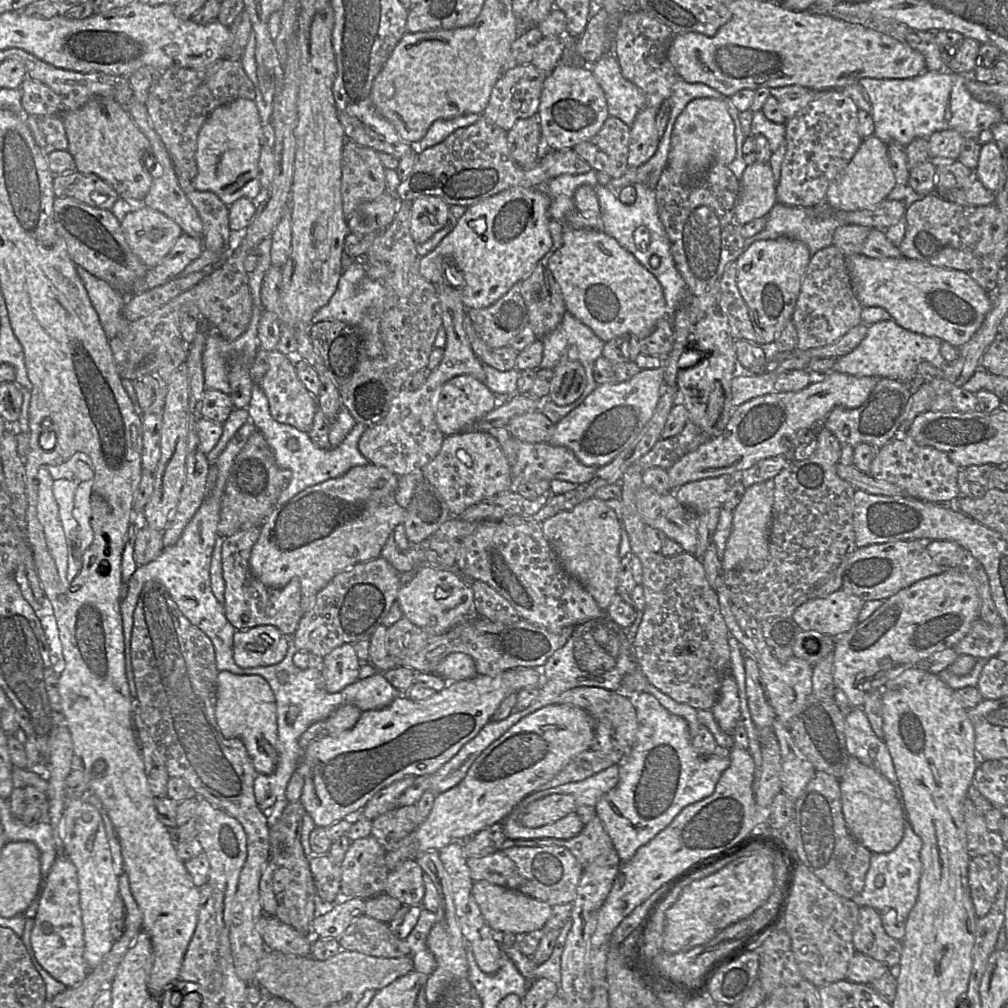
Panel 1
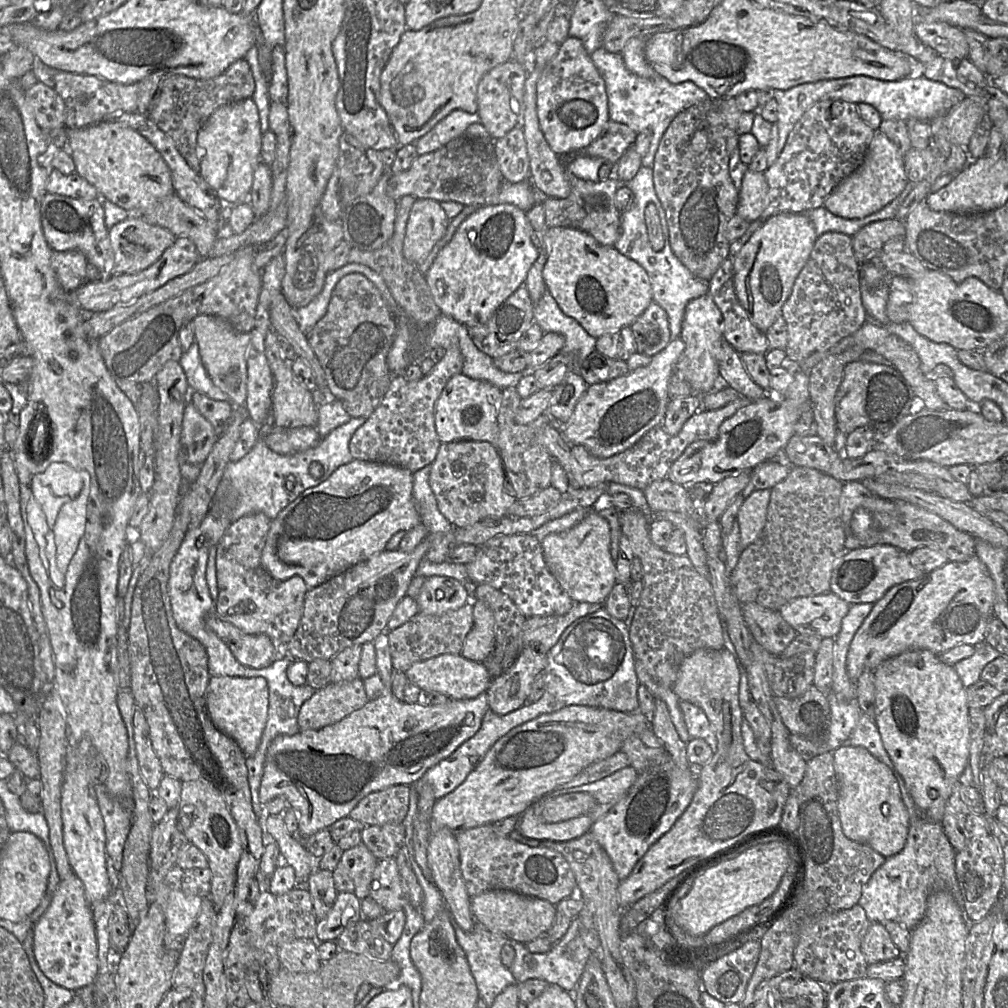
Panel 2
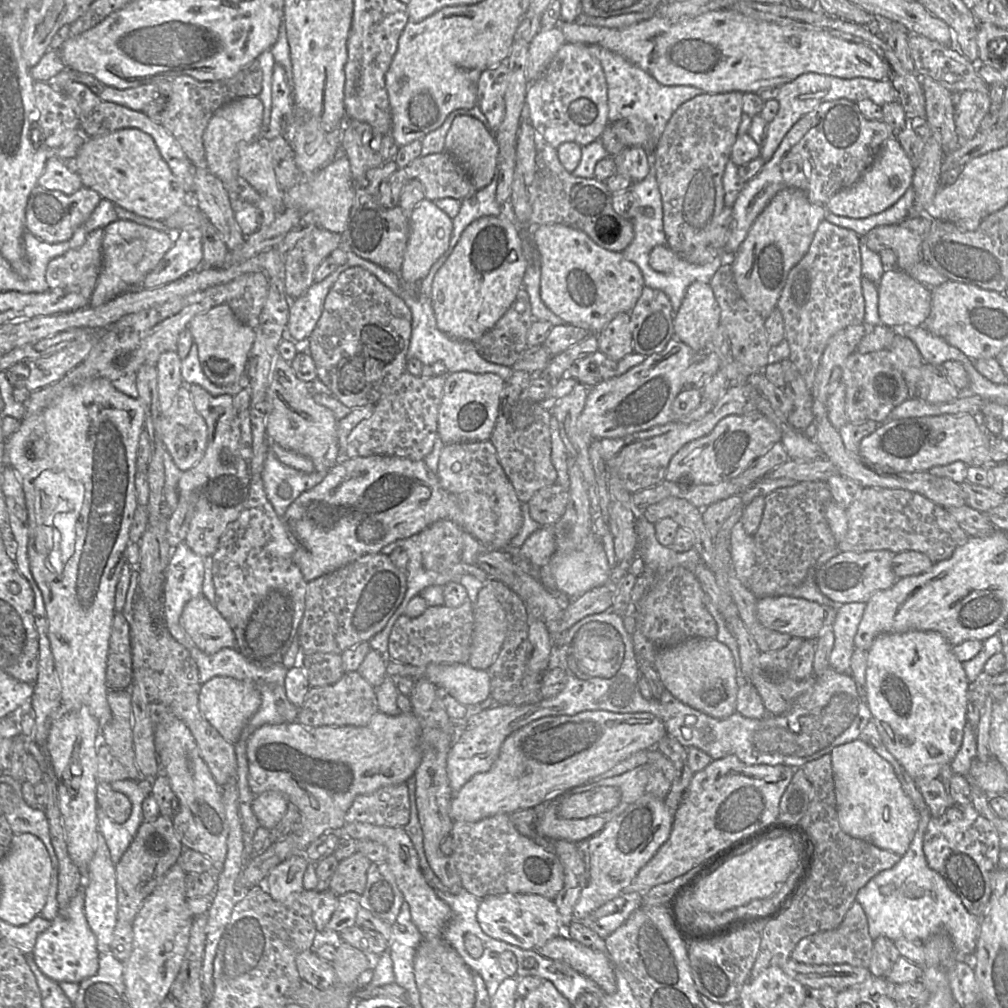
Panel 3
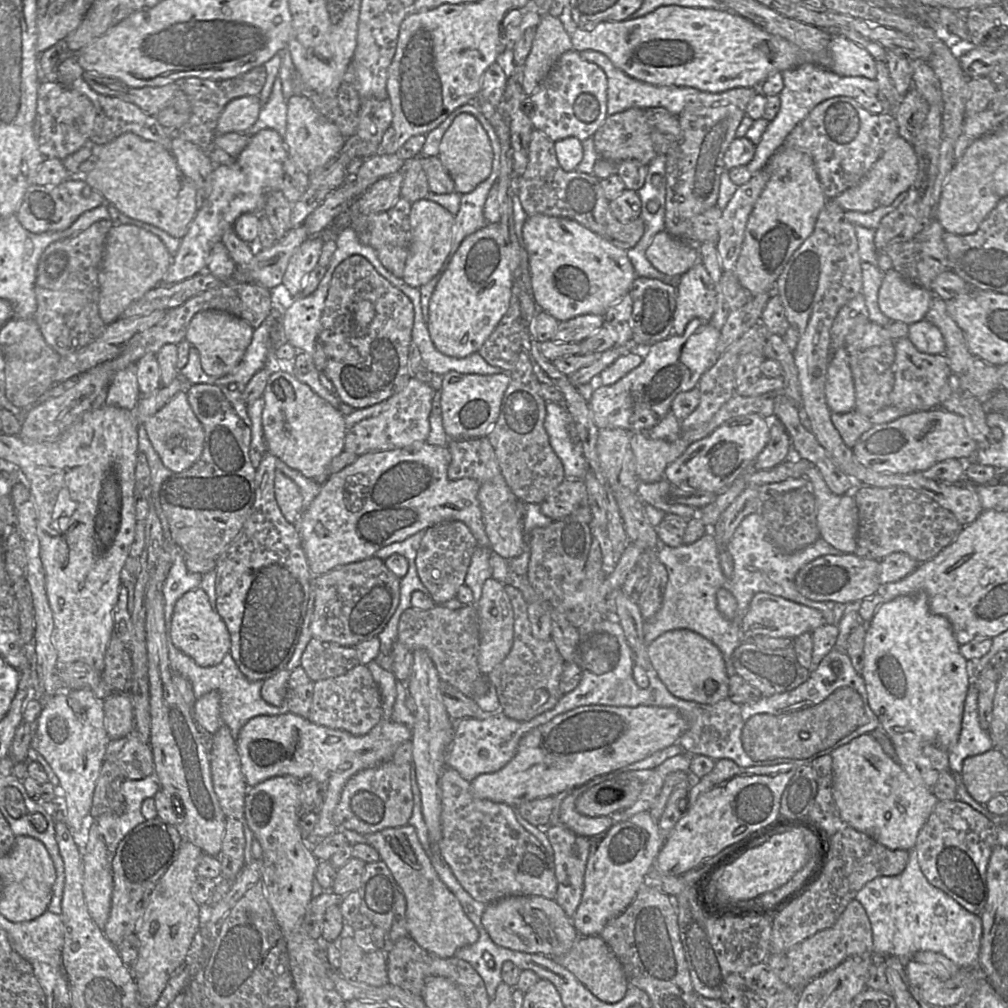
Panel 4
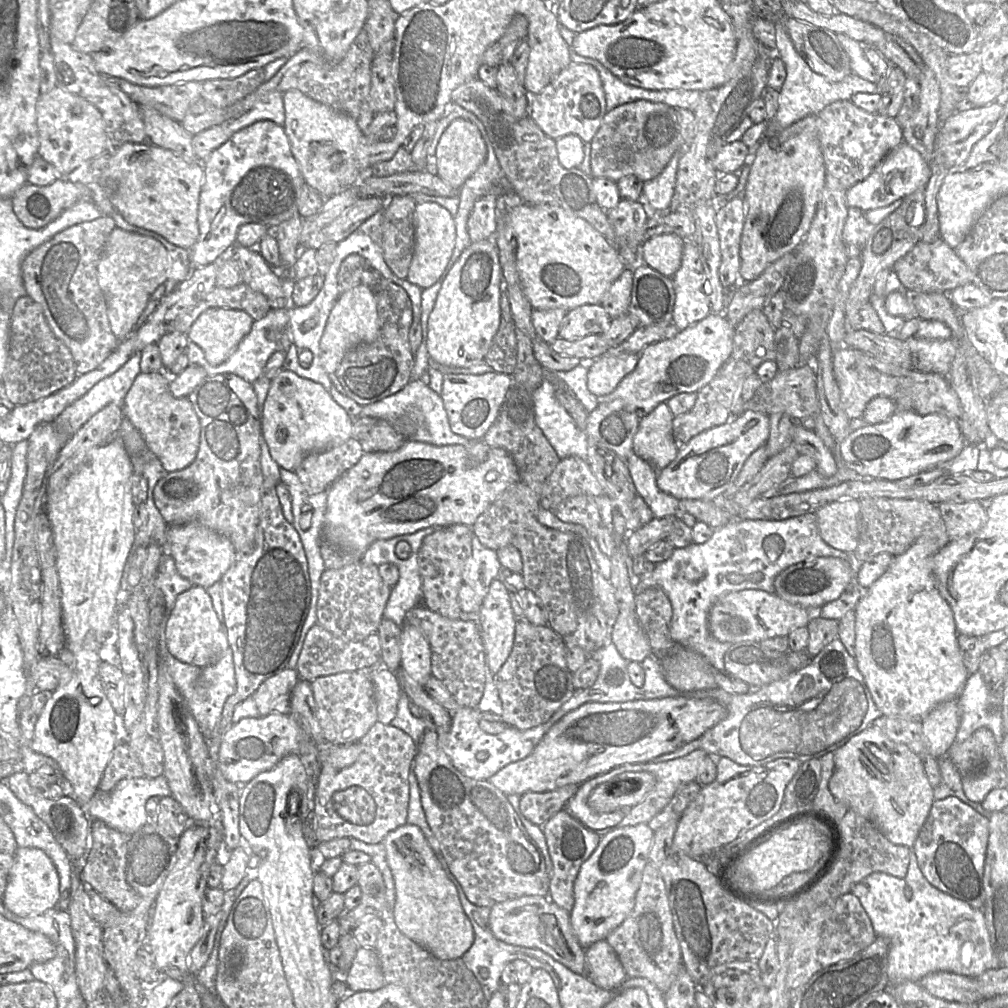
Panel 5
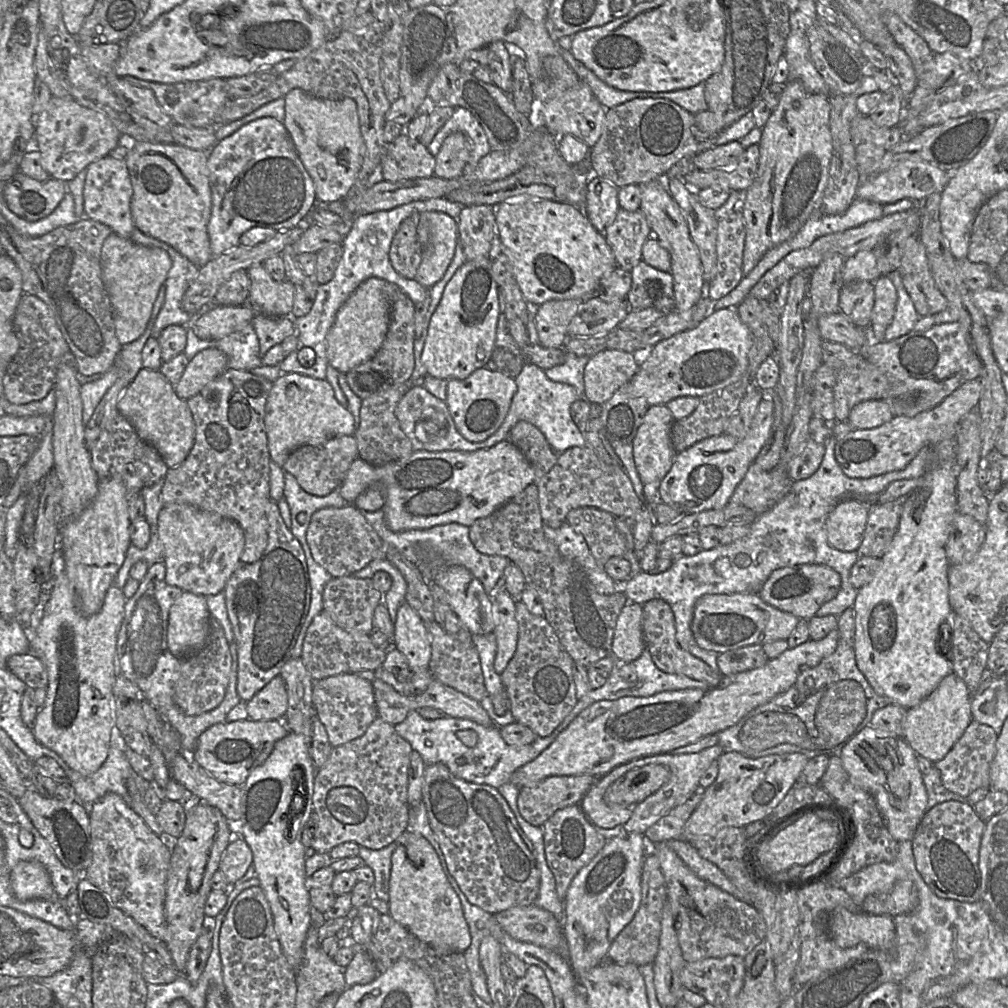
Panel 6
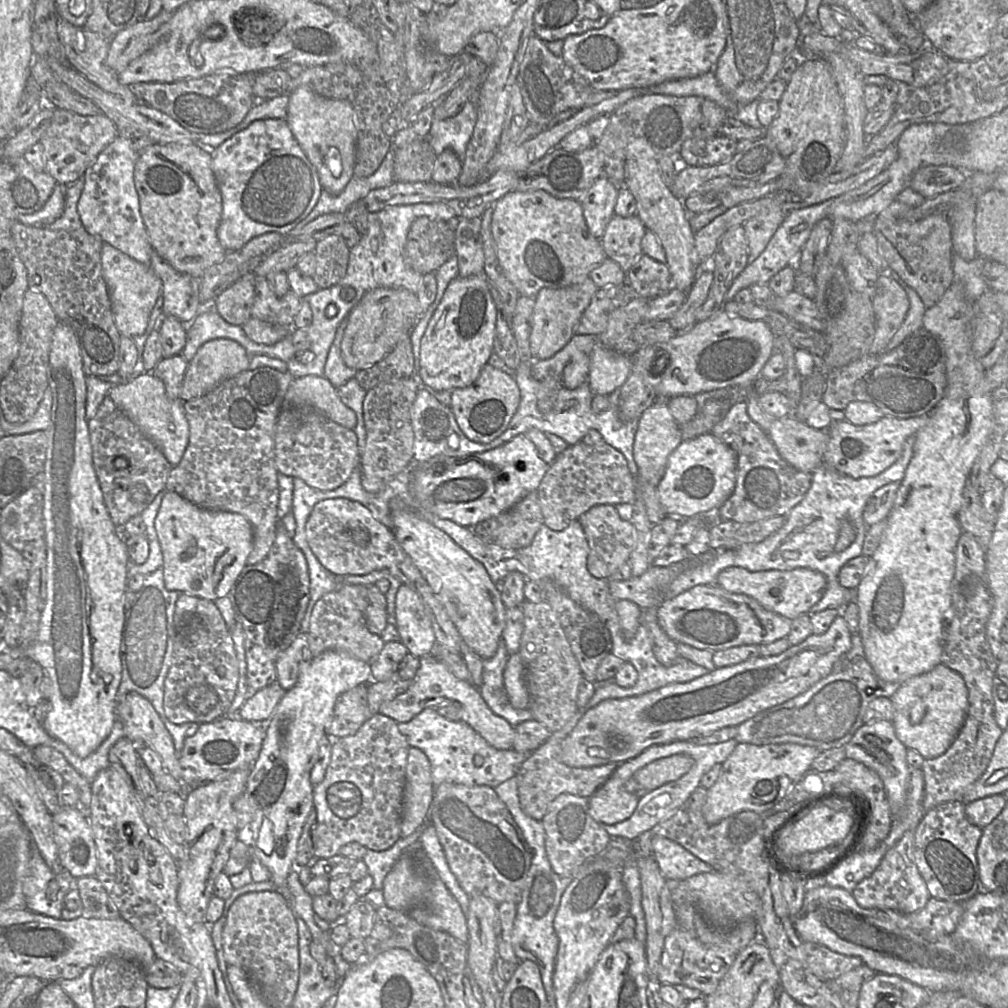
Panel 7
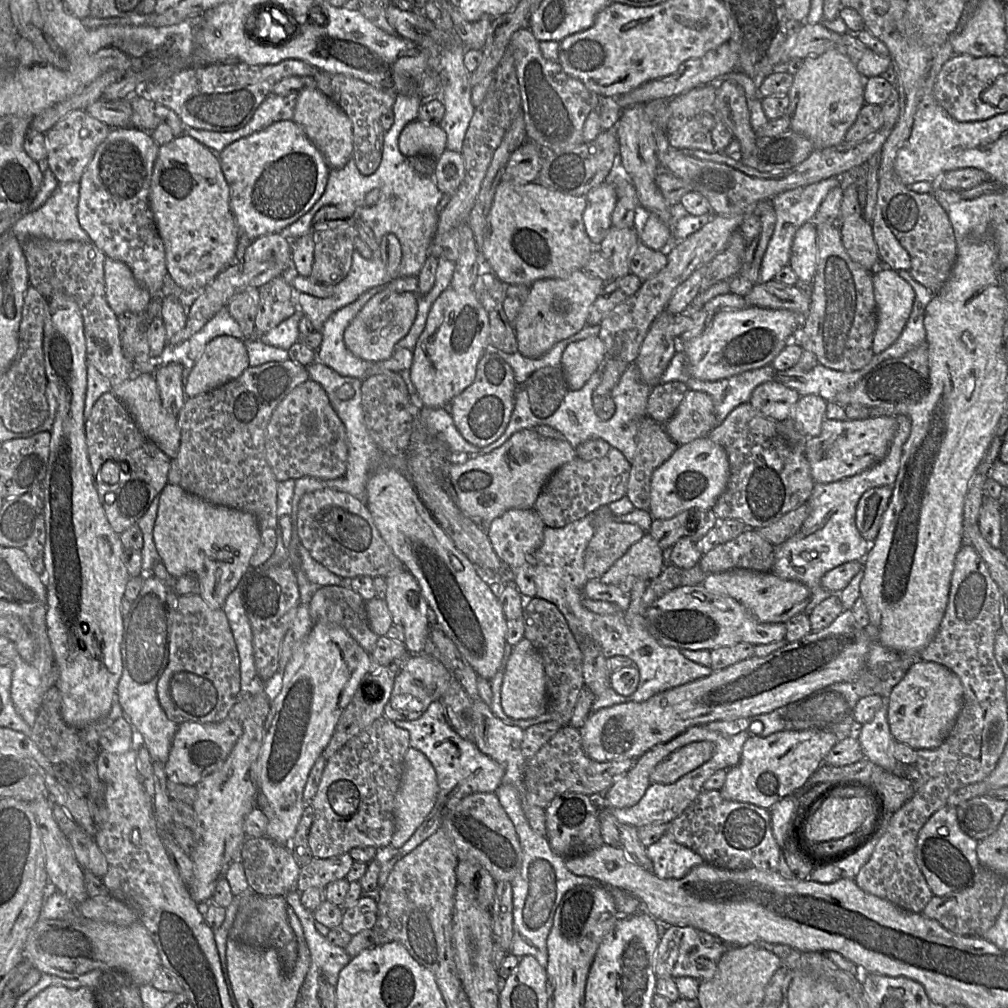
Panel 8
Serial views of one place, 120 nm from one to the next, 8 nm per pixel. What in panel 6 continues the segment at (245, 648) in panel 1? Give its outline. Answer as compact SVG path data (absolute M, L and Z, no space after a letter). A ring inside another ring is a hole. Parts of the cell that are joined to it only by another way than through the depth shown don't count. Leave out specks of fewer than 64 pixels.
M183 591L170 608L167 631L170 652L178 658L198 652L207 643L209 632L206 597Z

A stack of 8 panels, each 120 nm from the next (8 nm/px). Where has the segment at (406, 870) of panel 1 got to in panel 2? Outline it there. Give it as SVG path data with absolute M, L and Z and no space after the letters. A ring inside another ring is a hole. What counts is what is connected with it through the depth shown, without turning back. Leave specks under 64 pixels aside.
M395 857L378 861L373 872L369 897L385 912L399 910L409 904L409 895L402 886Z

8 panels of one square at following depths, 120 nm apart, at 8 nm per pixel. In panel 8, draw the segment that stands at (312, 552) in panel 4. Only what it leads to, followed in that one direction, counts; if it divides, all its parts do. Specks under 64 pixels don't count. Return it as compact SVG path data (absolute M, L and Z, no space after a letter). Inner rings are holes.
M533 429L514 433L504 444L488 454L472 457L460 464L452 464L447 473L447 494L461 511L479 527L486 529L497 517L510 509L529 510L534 504L551 475L576 457L575 449L564 440L546 439Z

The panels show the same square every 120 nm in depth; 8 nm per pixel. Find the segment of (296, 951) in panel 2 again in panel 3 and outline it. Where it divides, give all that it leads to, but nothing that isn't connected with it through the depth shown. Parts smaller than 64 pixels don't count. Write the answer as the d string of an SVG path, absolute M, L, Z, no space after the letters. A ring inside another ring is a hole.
M312 949L297 955L296 967L301 980L320 990L328 989L336 981L332 964L319 958Z

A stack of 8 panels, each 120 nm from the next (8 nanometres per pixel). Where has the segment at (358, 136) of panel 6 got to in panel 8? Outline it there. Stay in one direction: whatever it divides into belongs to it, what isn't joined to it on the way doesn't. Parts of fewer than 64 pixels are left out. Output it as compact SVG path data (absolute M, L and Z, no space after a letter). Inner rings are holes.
M303 87L296 97L293 122L302 128L308 139L322 154L329 170L341 169L351 159L353 150L352 122L345 111L317 88Z

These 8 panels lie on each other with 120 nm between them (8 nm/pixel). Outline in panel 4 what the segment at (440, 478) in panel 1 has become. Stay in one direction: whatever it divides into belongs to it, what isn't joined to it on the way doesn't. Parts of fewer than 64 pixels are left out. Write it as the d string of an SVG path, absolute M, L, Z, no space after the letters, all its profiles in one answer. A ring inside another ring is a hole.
M487 437L476 439L451 439L447 448L451 454L447 476L451 481L469 478L476 480L480 487L478 501L482 513L485 533L490 549L505 560L513 559L526 550L524 542L524 520L519 515L518 499L507 486L501 474L495 452Z

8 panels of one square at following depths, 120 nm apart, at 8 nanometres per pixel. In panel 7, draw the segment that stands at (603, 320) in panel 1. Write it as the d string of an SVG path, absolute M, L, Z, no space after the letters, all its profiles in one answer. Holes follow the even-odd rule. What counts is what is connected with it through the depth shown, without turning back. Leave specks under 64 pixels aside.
M511 190L492 206L491 232L499 263L519 294L535 298L542 288L579 283L607 255L600 239L589 231L581 203L557 198L544 190Z

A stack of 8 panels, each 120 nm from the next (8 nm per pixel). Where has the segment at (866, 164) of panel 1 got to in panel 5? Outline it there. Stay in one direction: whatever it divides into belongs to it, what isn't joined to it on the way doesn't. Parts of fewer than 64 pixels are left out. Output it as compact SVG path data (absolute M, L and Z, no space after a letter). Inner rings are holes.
M904 141L892 150L864 180L846 192L848 207L856 207L866 212L887 207L898 199L904 199L920 188L924 188L931 177L931 165L918 151Z

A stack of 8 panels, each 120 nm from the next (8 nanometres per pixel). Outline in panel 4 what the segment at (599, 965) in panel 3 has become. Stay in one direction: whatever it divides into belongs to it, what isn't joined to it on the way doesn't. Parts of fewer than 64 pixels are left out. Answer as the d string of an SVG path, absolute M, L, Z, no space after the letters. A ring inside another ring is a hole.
M599 935L579 937L566 954L555 957L554 960L569 970L599 1000L615 1003L624 997L628 982L622 966Z

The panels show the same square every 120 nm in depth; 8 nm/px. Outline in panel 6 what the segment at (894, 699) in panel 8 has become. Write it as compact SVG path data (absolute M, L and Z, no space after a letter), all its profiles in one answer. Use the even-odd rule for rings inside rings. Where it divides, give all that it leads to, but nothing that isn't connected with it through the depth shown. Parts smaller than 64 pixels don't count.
M952 672L919 705L907 710L902 738L917 755L936 763L952 749L971 721L971 693L964 681Z

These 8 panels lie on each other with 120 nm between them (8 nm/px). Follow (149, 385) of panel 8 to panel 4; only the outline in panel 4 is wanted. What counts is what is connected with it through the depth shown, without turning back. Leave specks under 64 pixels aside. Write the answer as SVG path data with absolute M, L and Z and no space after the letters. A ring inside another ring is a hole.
M182 391L176 394L158 412L146 417L142 425L162 463L174 473L189 469L200 458L203 451L205 433L202 424L189 404L187 392Z

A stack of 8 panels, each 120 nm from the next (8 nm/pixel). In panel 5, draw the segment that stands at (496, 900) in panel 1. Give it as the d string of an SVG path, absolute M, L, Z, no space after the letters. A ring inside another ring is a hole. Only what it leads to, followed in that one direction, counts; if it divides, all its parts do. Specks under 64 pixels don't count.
M521 896L490 907L489 929L500 941L543 951L576 974L586 975L585 949L571 927L569 912L542 896Z

